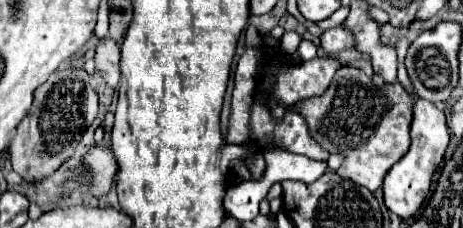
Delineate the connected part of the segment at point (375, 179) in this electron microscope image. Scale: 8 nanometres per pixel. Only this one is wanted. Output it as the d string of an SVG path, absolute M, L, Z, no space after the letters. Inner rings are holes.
M341 67L323 95L297 103L295 111L307 119L307 127L315 143L329 153L341 153L345 157L337 175L375 193L391 165L397 163L409 149L409 129L415 101L417 95L409 95L399 81L363 89L363 83L357 83L355 67Z

